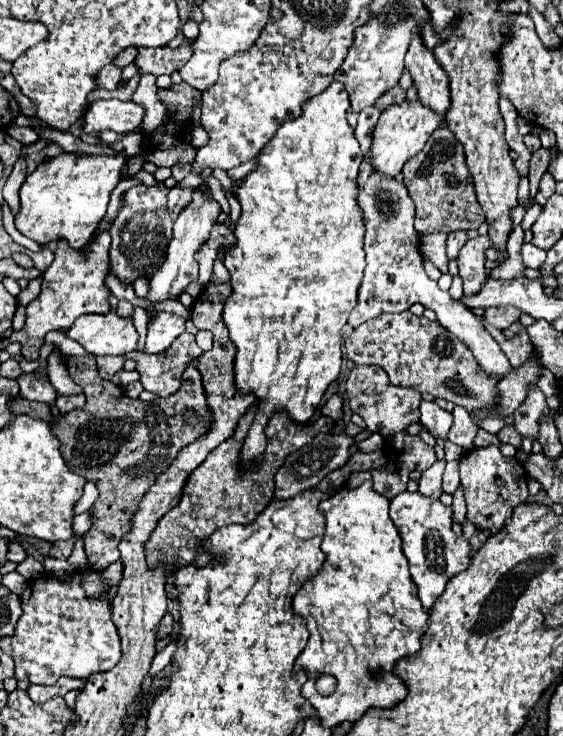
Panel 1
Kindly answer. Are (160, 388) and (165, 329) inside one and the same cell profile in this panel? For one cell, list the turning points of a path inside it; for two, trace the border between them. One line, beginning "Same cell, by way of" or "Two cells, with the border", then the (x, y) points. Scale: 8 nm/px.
Two cells, with the border (145, 353), (161, 354), (162, 352), (167, 352), (168, 348), (174, 343), (174, 340), (186, 331)

